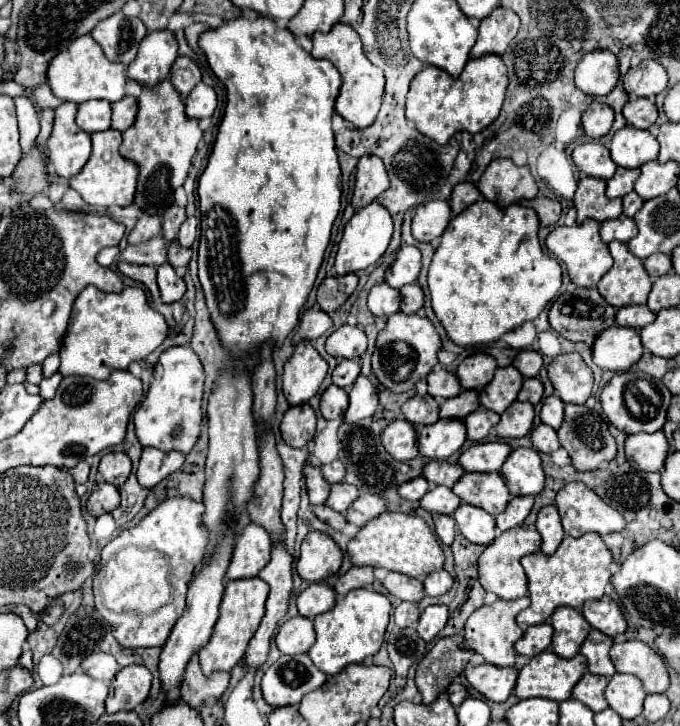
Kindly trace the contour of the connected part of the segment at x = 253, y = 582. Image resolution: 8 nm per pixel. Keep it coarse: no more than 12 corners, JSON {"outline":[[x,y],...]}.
{"outline":[[228,580],[204,674],[230,672],[264,616],[268,584]]}

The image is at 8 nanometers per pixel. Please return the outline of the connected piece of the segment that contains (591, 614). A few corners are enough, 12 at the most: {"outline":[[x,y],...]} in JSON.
{"outline":[[609,596],[587,601],[582,616],[606,636],[626,632],[626,620]]}

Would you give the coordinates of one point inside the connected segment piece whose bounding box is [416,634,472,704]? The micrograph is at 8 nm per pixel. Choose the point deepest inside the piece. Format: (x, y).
(445, 661)

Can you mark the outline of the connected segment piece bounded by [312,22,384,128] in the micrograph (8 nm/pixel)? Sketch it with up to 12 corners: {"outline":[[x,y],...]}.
{"outline":[[338,22],[314,32],[312,56],[342,76],[336,112],[372,124],[384,74],[366,58],[358,32]]}

